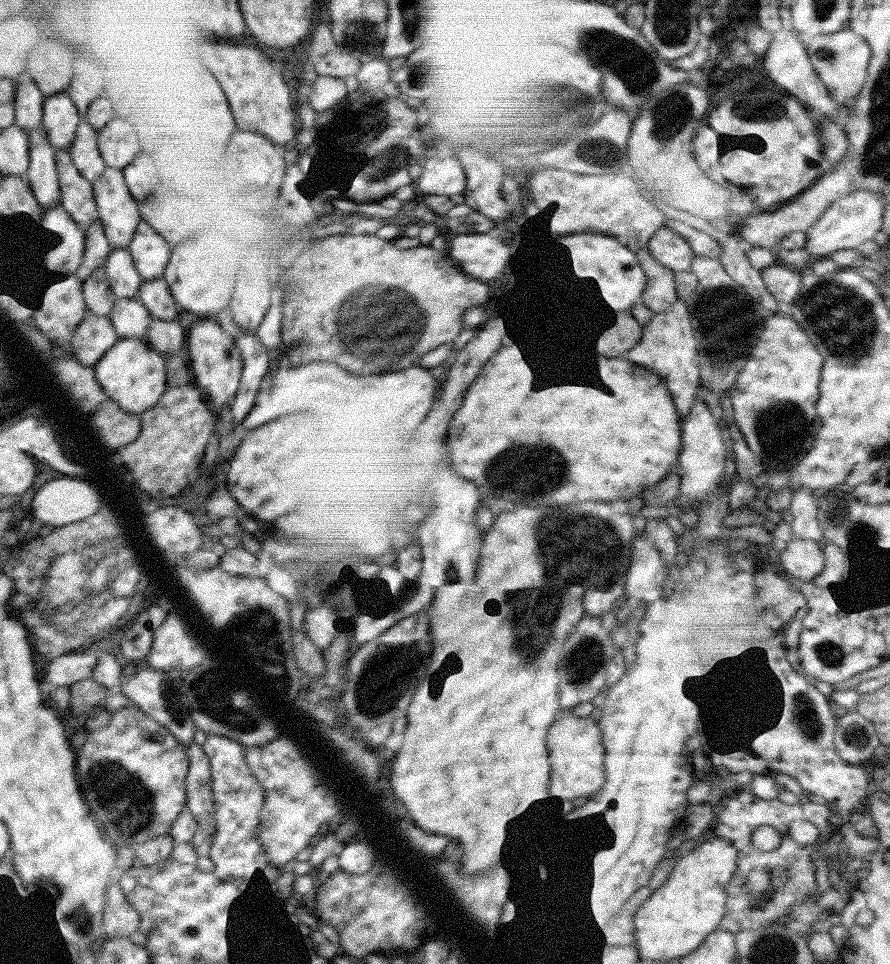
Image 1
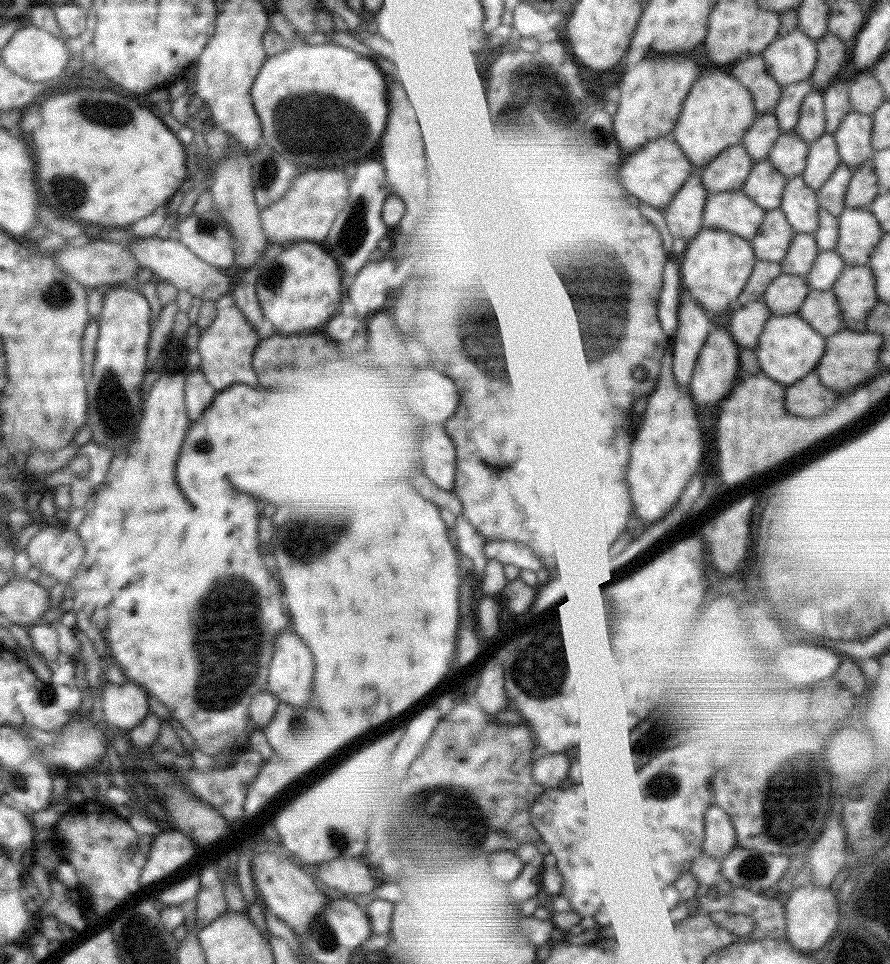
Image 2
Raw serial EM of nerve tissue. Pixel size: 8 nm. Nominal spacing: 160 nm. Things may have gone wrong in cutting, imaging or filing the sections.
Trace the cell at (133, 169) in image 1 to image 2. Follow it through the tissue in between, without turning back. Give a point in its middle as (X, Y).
(767, 186)

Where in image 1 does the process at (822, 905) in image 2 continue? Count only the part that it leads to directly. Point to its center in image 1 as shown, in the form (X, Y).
(120, 961)

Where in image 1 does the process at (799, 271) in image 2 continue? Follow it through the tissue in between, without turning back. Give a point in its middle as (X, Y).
(122, 279)

